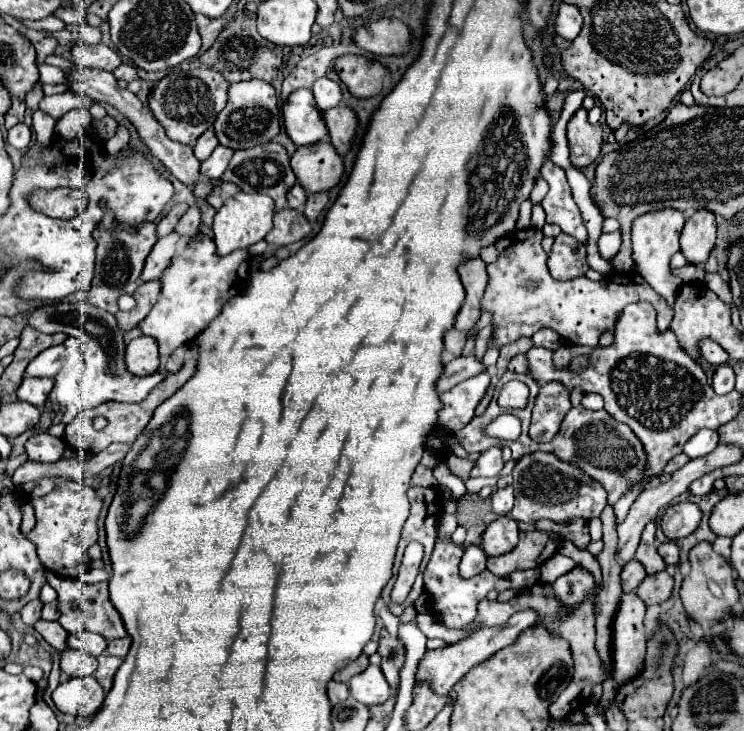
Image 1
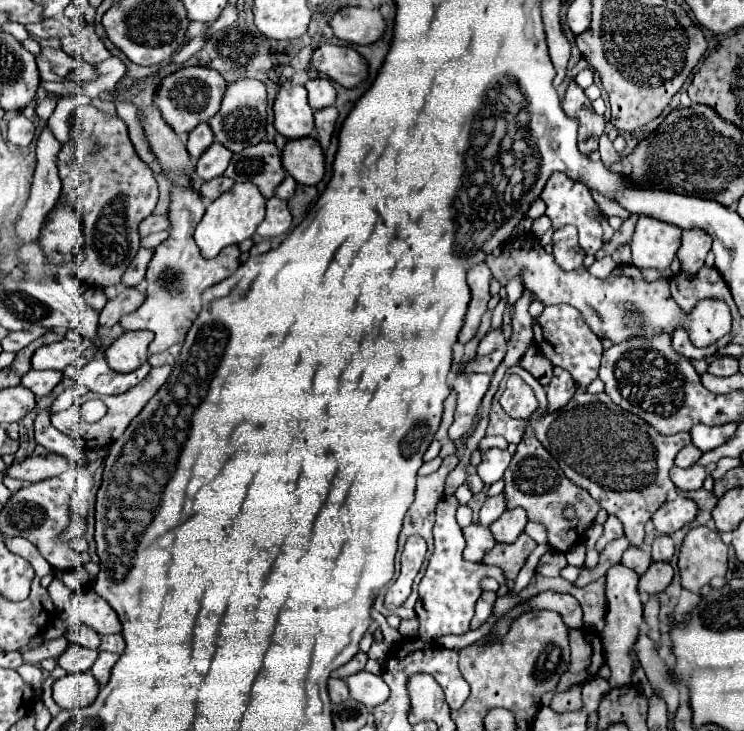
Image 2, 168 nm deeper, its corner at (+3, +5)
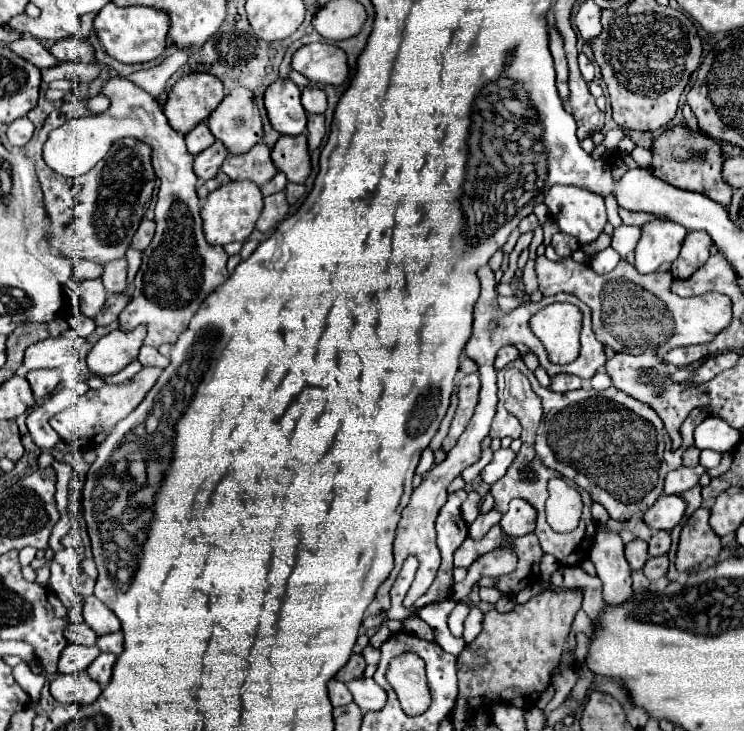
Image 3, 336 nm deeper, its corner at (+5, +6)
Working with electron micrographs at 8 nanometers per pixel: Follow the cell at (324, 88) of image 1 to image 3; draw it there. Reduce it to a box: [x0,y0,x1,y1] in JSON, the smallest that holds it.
[301,85,327,113]

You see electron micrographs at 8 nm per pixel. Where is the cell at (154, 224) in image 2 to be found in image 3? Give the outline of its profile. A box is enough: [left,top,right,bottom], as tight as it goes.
[131,219,155,249]

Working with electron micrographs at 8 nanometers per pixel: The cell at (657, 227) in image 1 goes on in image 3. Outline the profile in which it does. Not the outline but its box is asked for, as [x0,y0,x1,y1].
[635,221,687,273]

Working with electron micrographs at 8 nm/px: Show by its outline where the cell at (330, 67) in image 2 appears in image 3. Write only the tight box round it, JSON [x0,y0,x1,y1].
[293,43,349,85]

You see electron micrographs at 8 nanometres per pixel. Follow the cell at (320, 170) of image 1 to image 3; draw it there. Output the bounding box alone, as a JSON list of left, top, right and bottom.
[271,135,311,183]

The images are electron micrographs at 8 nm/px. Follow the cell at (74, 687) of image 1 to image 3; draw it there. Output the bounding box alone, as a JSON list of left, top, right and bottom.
[51,671,99,703]

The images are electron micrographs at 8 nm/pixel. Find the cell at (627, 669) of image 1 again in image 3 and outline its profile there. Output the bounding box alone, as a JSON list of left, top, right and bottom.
[589,531,633,605]

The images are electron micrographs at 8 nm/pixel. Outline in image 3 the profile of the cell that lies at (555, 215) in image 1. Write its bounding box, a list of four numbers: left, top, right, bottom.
[545,185,607,245]

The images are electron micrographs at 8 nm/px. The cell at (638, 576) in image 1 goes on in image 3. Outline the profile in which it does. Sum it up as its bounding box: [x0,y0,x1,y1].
[625,539,649,571]

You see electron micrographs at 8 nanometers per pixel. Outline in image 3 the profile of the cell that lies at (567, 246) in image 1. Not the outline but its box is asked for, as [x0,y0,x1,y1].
[551,233,579,257]

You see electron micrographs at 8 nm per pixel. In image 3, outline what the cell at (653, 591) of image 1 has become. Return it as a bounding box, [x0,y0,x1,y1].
[643,555,669,581]

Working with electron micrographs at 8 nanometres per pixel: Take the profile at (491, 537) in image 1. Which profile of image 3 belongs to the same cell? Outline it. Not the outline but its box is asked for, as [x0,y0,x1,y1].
[499,499,537,537]

